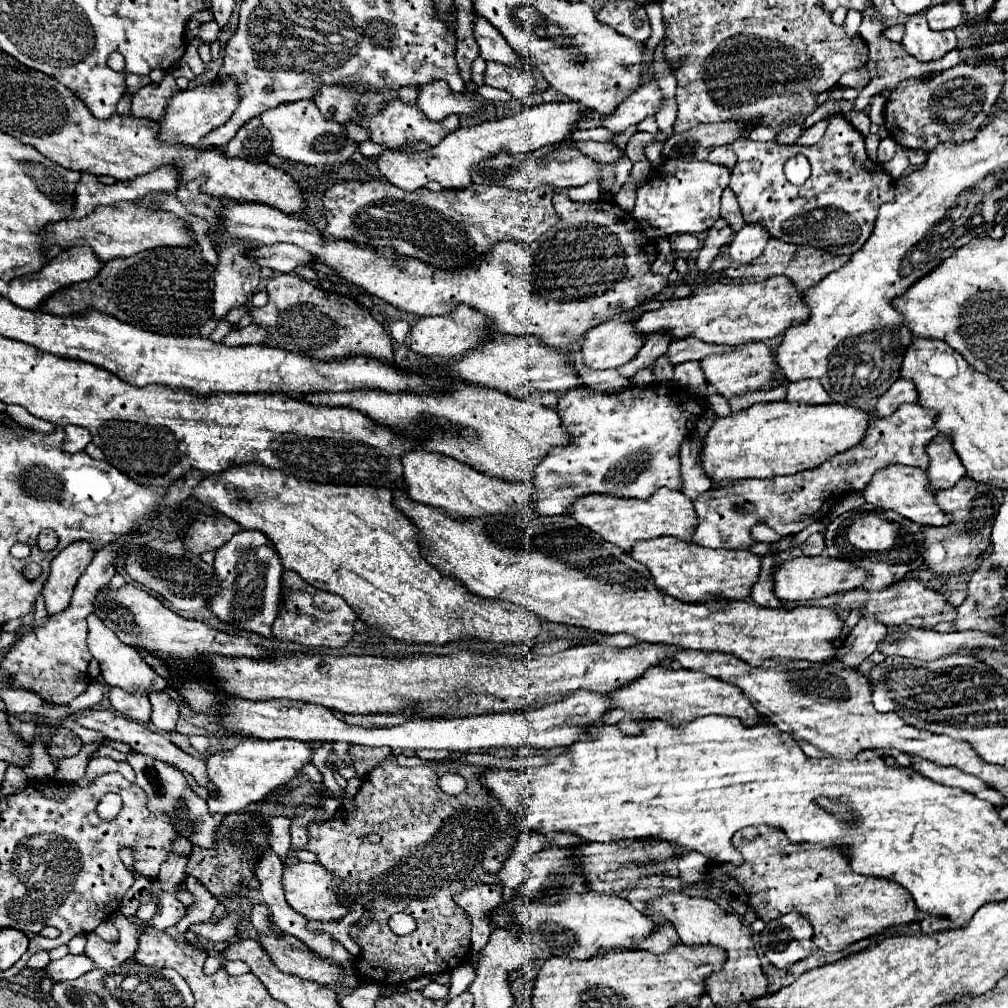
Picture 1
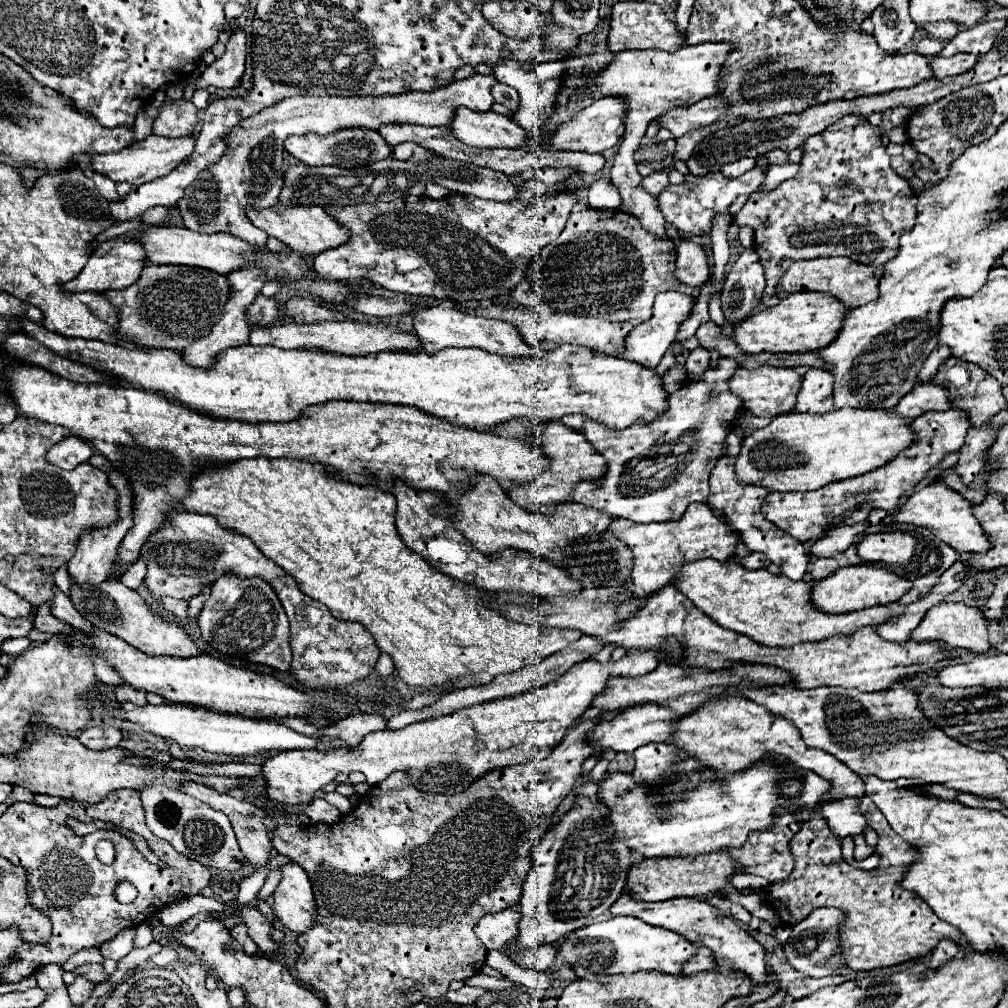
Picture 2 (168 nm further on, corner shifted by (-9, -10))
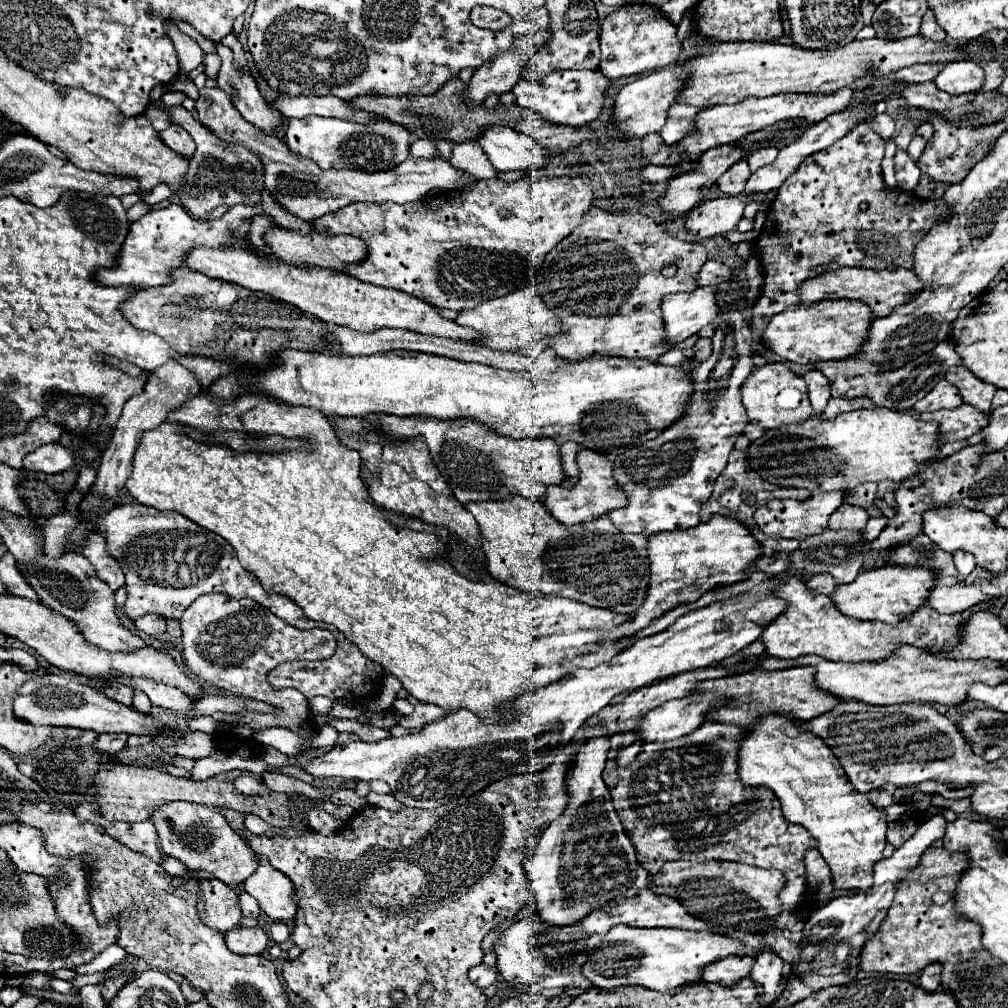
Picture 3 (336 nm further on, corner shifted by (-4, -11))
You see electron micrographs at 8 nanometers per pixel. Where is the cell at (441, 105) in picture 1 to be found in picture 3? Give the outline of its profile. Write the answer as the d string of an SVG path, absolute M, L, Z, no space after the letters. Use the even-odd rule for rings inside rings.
M489 125L475 141L497 171L537 171L547 161L547 153L533 139L511 127Z

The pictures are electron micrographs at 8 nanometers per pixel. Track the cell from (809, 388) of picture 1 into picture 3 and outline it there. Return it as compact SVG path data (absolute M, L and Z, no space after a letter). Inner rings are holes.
M815 369L807 371L803 375L805 383L807 383L807 391L809 391L809 399L811 399L811 405L813 405L813 411L815 415L821 415L827 401L831 399L831 383L827 381L827 377Z

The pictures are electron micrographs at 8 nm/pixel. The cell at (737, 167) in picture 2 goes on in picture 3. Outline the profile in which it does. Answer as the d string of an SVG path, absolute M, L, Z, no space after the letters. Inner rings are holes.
M737 161L717 179L717 185L725 195L741 195L743 193L743 183L749 175L751 175L751 171L749 171L747 161Z

